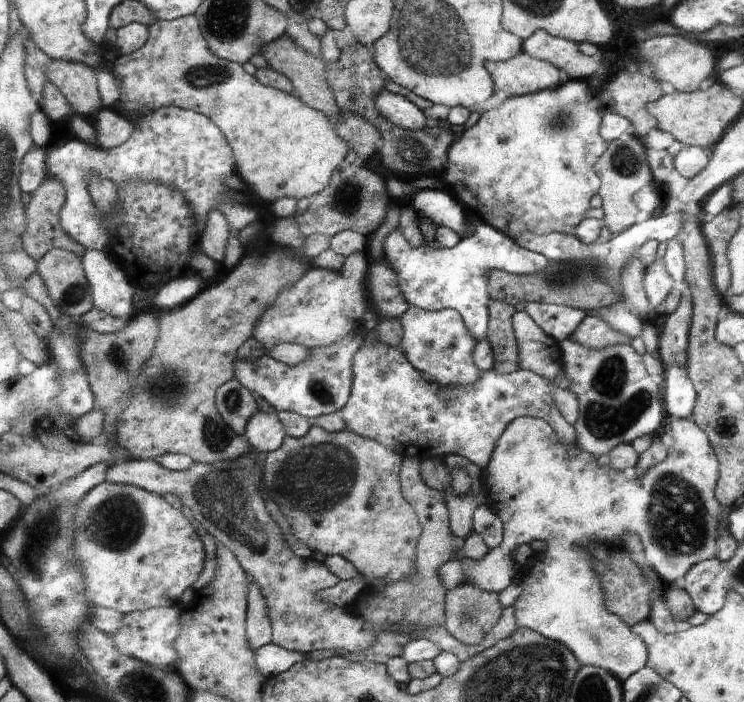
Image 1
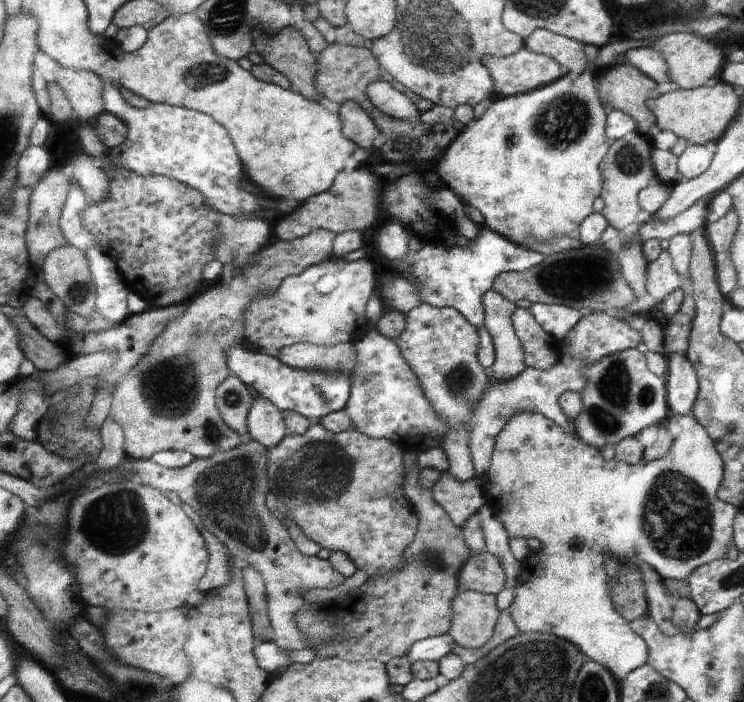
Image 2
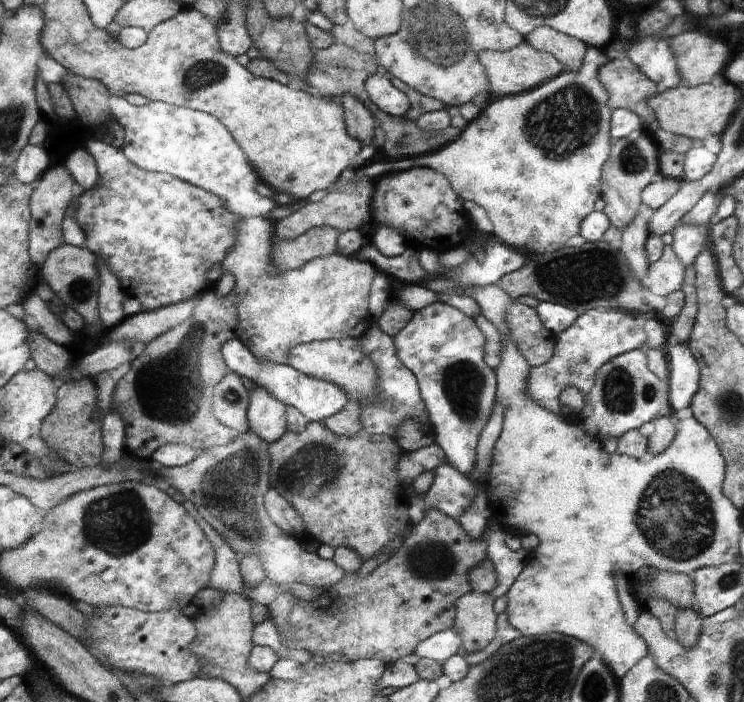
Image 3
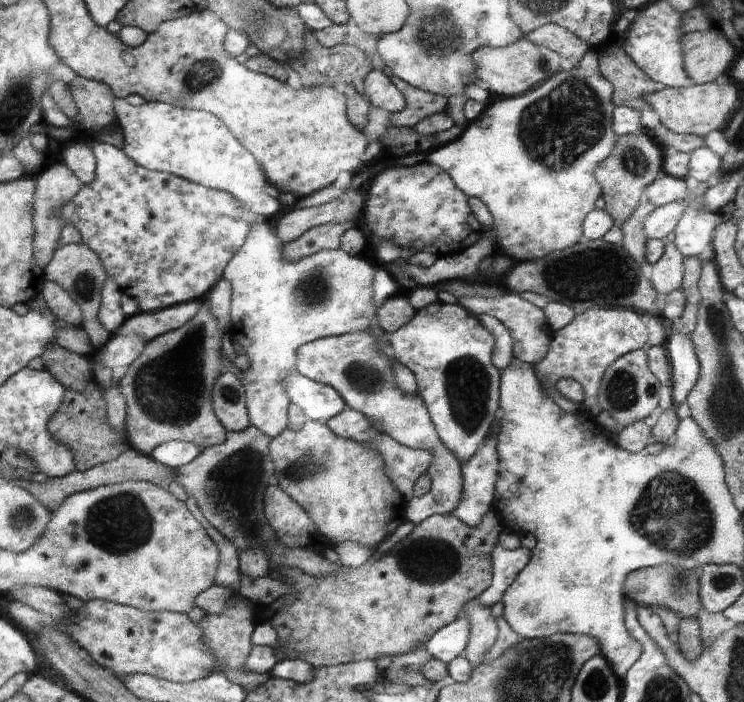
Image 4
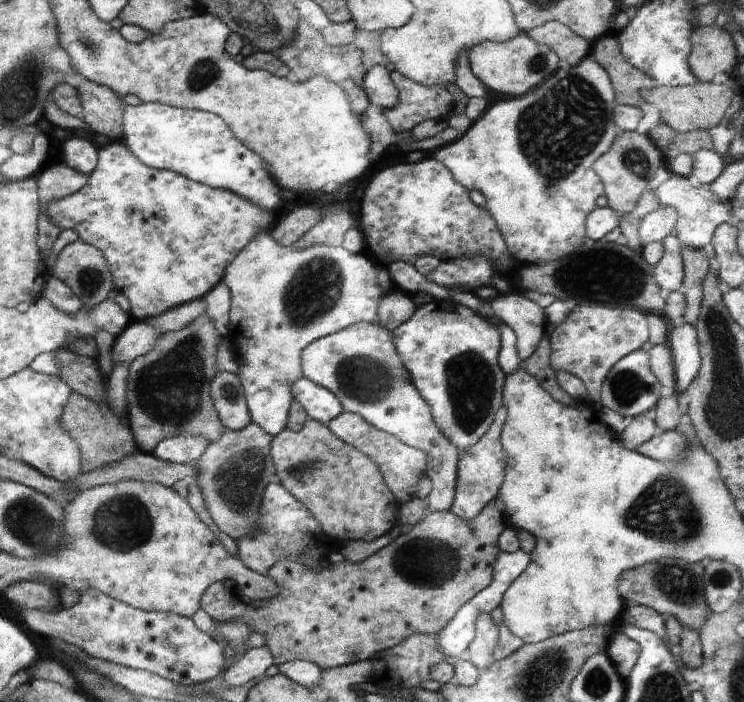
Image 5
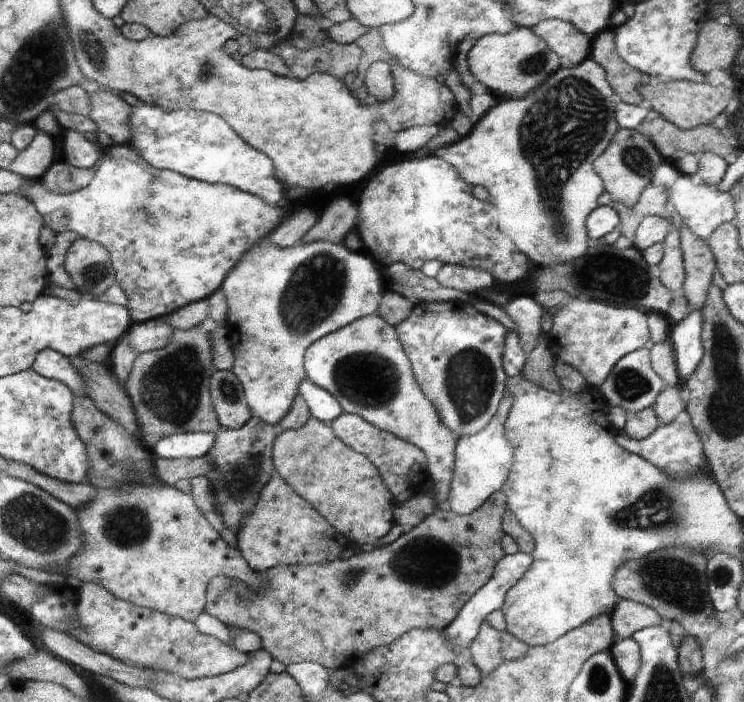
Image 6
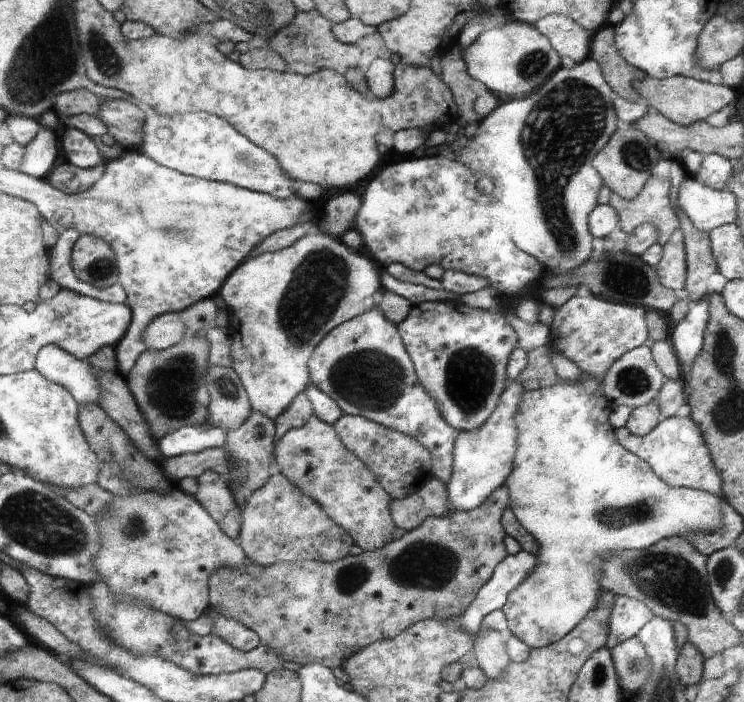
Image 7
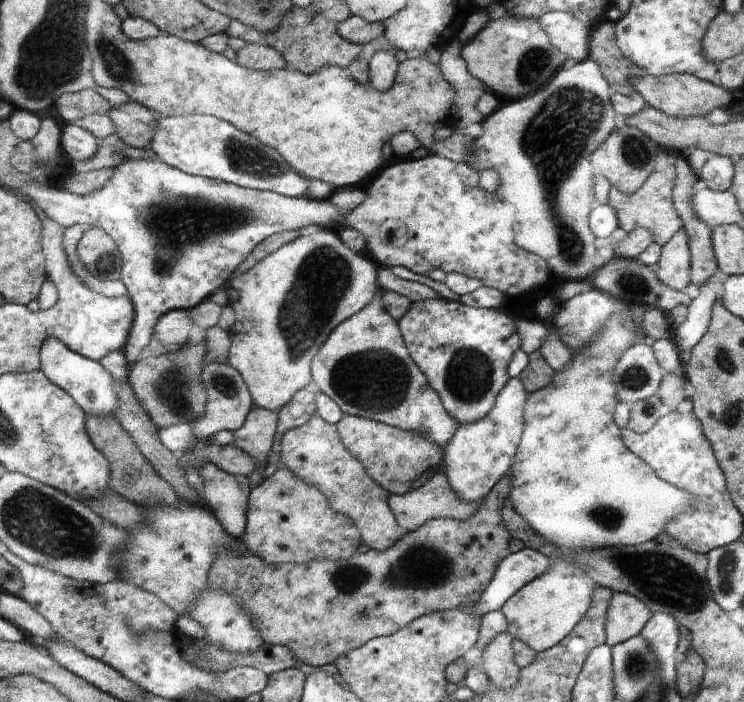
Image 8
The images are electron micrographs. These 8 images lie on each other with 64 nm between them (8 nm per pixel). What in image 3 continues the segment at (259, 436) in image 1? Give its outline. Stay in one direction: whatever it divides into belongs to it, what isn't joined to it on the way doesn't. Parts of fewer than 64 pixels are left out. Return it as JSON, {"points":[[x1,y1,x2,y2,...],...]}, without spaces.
{"points":[[262,385,249,390,249,428,268,444,281,438,287,430,286,404]]}

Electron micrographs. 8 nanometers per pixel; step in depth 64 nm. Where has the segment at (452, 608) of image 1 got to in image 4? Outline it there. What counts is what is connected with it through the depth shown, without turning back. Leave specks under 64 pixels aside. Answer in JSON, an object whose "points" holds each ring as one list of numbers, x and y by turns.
{"points":[[477,598,467,603,463,612,471,624,471,638,463,655,471,665,476,666,484,663,483,659,500,634,497,619,493,616,492,608,481,605]]}

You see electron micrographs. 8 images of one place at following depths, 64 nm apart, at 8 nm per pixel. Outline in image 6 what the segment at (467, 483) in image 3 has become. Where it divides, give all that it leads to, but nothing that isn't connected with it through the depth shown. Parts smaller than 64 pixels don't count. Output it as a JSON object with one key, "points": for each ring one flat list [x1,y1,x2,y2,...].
{"points":[[377,312,368,315,337,331,328,333,324,338,308,347,305,352,304,366,307,379,326,389,341,405,344,413,361,416,379,429,391,432,421,448,428,460,429,476,432,480,438,504,445,506,447,496,452,490,455,463,455,448,460,438,446,426,434,408,434,404,421,391,416,377,413,375,411,362,403,344,397,336,396,328,387,323]]}

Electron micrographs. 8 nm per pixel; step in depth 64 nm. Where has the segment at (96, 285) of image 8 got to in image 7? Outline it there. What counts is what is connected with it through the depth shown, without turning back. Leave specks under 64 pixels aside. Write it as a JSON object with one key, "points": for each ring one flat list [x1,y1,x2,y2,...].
{"points":[[70,228,60,232,59,239,54,246,52,256,51,278,56,280,62,288,70,288,82,296,90,296,96,300,104,300,110,304,129,304,129,295,121,283,114,284,106,289,99,289,88,282,84,282,72,264,74,248,83,236,78,228]]}

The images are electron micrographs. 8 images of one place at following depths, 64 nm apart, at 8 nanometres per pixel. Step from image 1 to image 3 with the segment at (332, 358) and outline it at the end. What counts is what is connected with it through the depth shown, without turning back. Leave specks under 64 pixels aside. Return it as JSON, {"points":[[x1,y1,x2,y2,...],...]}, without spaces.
{"points":[[230,339,221,348,221,352,224,354,228,370,234,371,238,376,249,378,256,385,262,385,286,406,290,405,299,410,308,422,324,422,349,405,345,390,338,385,306,376,305,373,298,372,289,364,281,365,272,361,261,361,253,352,249,351,249,348,241,340]]}

